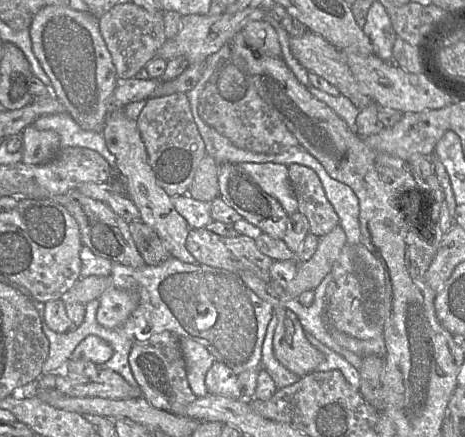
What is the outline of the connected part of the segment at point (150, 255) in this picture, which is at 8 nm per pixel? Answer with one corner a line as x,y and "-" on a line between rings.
141,220
129,223
129,230
146,265
157,266
171,257
158,234

